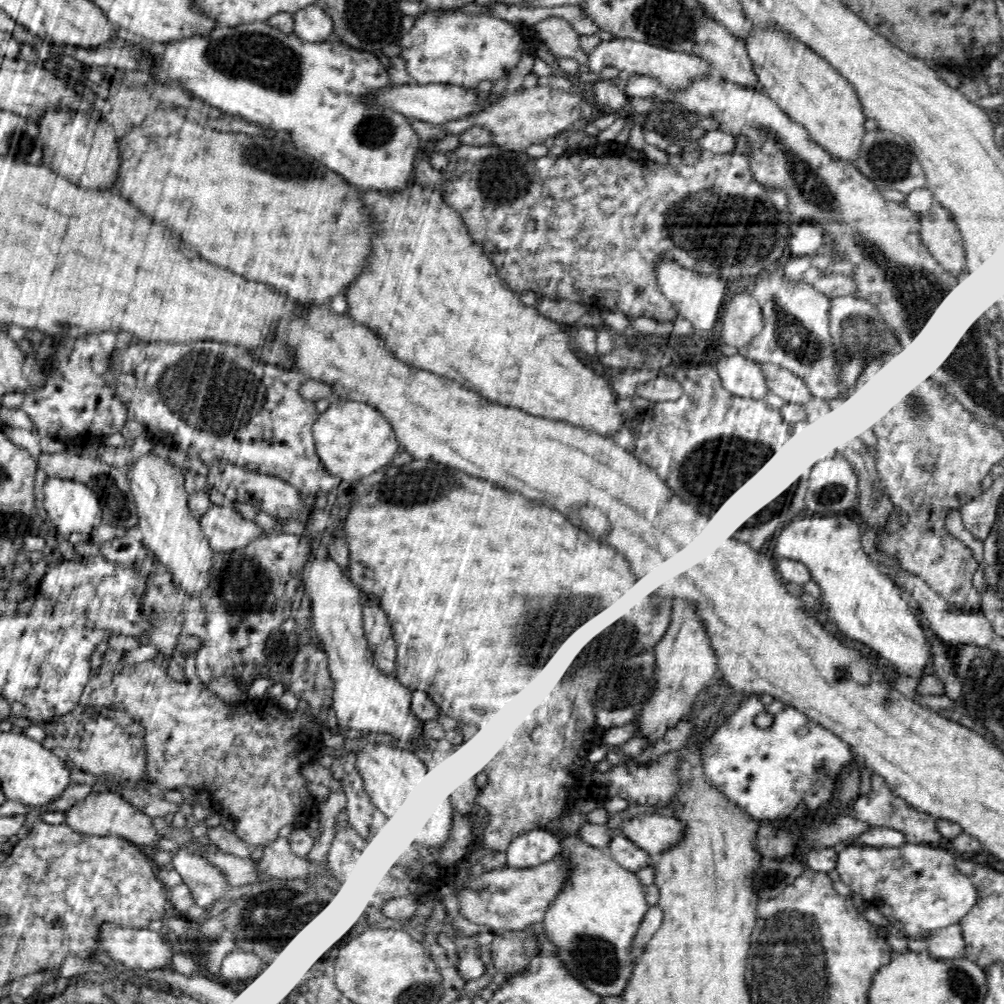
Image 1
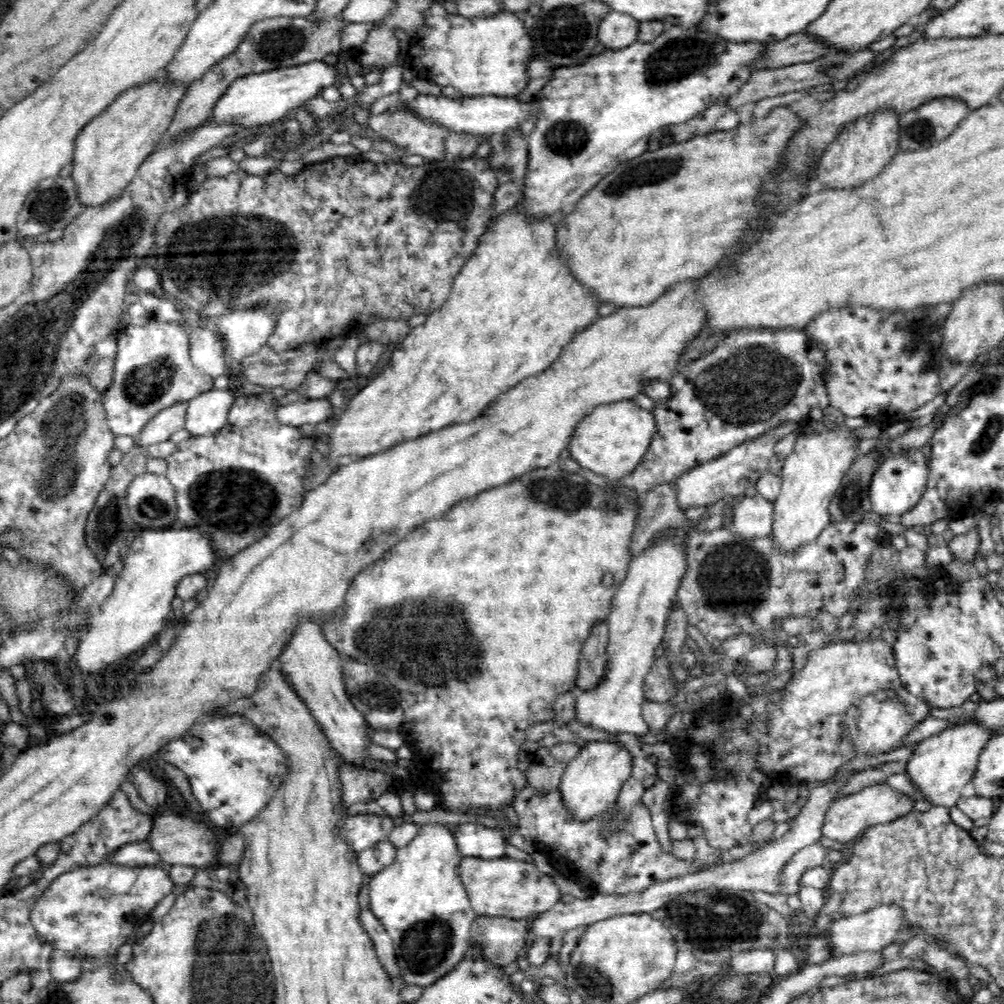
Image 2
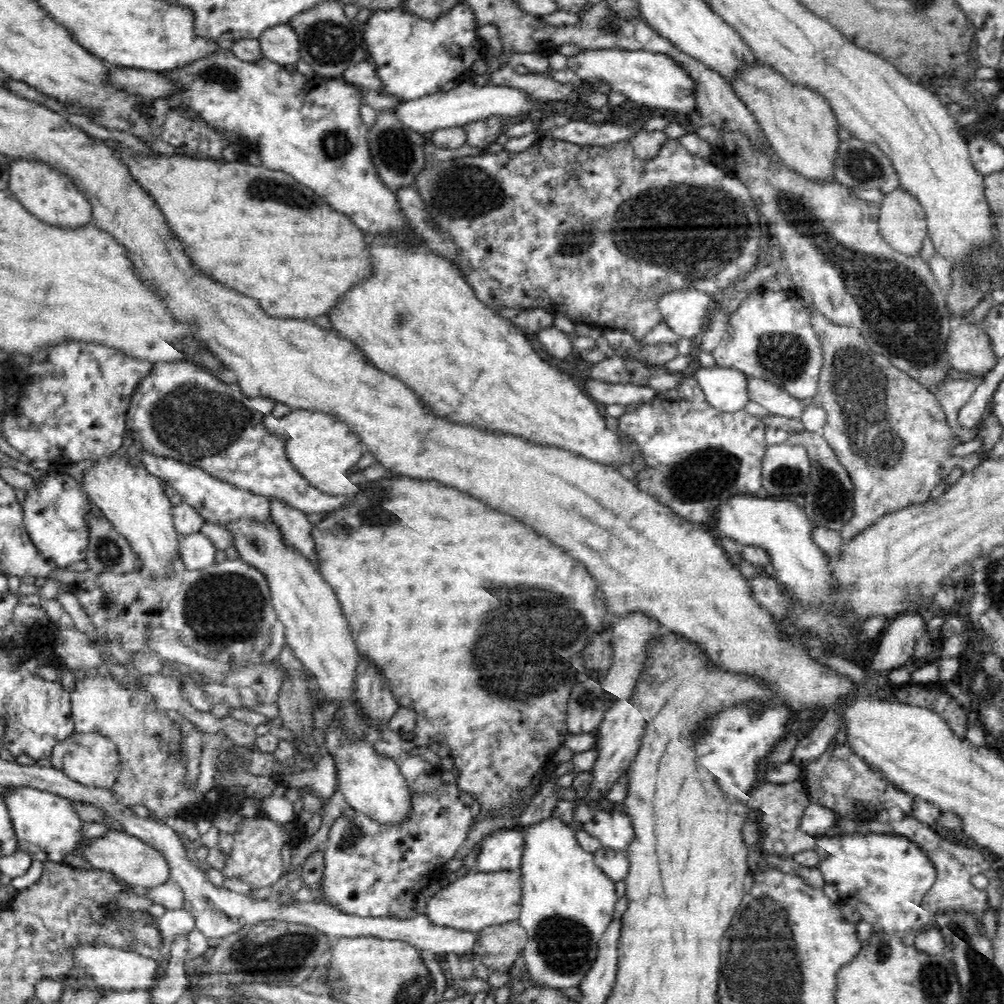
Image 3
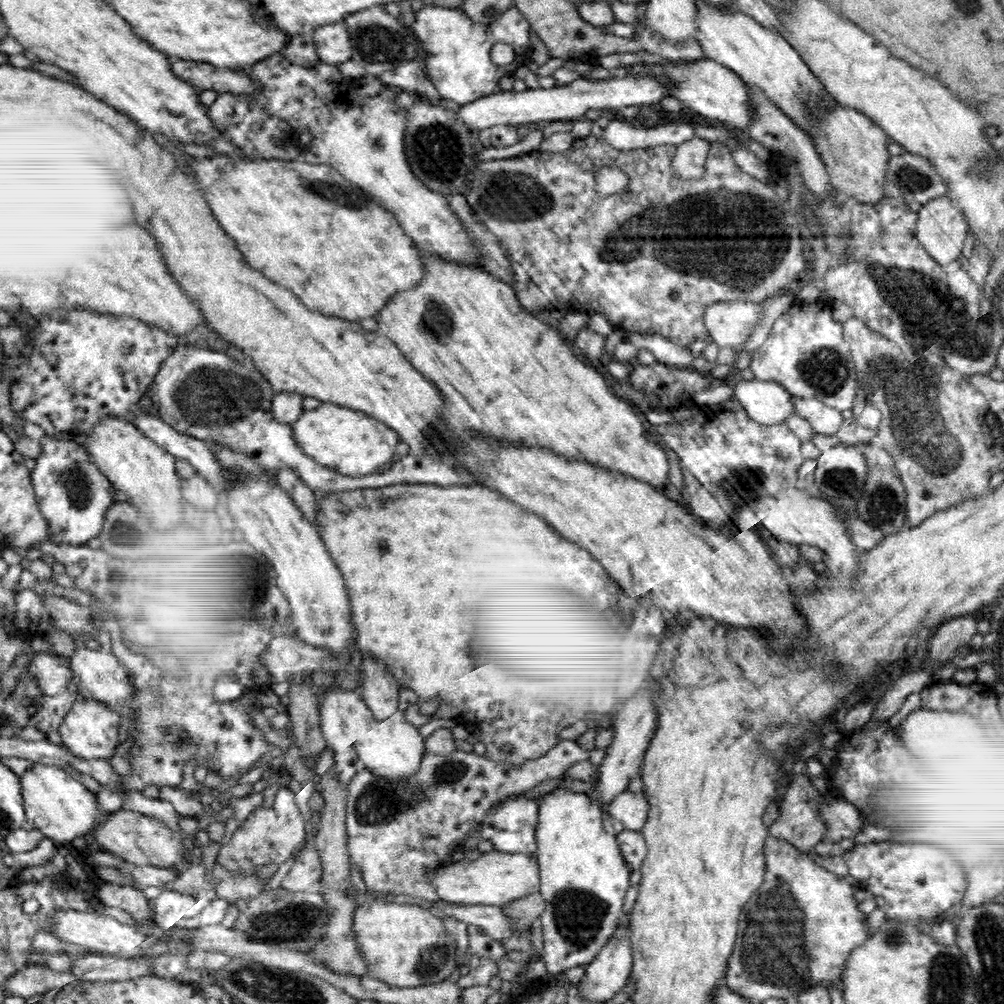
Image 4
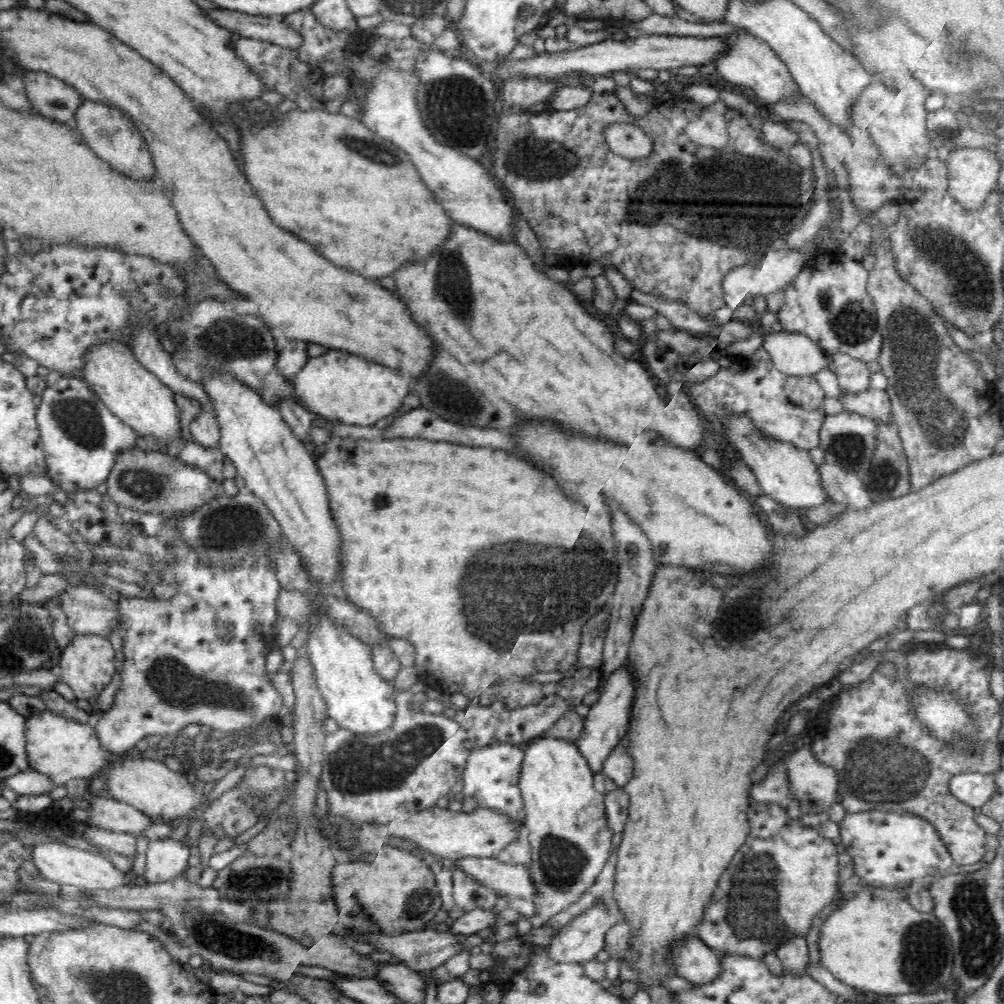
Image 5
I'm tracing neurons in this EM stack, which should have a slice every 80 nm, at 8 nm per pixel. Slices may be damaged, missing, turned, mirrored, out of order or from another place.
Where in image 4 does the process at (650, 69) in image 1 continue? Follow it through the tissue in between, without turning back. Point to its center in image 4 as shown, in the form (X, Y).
(712, 89)

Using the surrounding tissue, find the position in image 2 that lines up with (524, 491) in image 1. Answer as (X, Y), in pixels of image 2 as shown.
(443, 506)

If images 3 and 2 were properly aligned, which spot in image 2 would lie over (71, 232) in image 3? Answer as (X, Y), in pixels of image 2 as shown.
(837, 199)

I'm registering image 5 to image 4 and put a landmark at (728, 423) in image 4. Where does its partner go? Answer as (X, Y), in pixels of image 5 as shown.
(749, 372)

